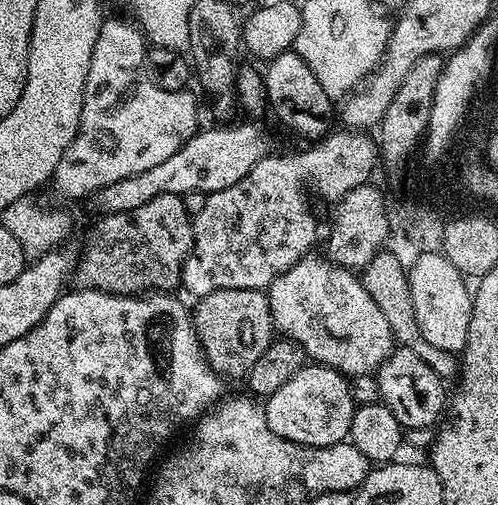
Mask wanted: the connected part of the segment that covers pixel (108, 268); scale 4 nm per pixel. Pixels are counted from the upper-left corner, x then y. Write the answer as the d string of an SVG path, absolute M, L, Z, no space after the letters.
M163 193L159 197L155 197L152 201L147 201L147 205L139 205L139 209L131 209L123 213L115 213L114 215L106 214L105 220L97 227L97 232L93 235L93 240L89 243L89 248L85 251L85 256L75 263L75 279L77 279L82 288L90 291L106 291L109 295L140 295L142 293L169 293L174 290L173 286L181 283L181 269L185 264L185 259L193 250L193 220L194 216L187 213L187 205L184 198L171 193Z

